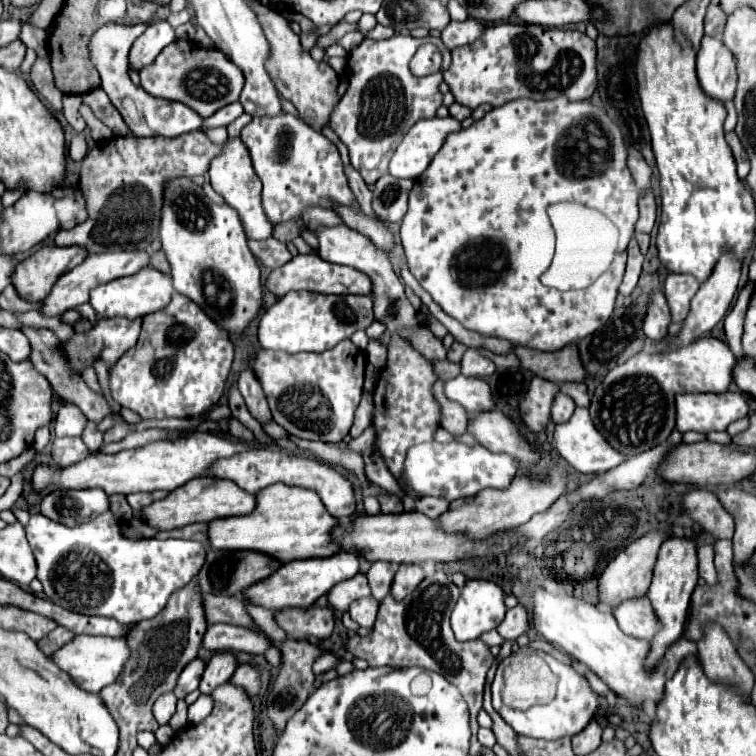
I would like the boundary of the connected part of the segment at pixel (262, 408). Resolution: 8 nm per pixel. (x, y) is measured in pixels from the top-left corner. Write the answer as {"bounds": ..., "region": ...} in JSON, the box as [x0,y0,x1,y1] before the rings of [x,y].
{"bounds":[237,368,273,424],"region":[[[243,368],[237,384],[239,384],[241,396],[245,398],[245,404],[247,404],[247,410],[251,412],[251,416],[255,420],[259,420],[261,424],[271,422],[273,418],[271,418],[265,394],[263,394],[263,388],[259,386],[259,380],[253,376],[253,372],[249,368]]]}

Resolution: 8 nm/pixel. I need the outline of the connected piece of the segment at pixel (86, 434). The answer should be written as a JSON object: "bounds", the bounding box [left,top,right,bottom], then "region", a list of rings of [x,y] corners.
{"bounds":[82,421,103,454],"region":[[[88,421],[82,434],[82,440],[92,454],[96,453],[103,443],[103,435],[102,432],[98,431],[96,423]]]}

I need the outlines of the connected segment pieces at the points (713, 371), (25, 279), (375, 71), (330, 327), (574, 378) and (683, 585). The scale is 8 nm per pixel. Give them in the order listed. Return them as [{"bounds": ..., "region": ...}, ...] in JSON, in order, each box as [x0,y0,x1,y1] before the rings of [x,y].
[{"bounds":[589,336,735,458],"region":[[[711,336],[671,352],[639,352],[625,364],[615,366],[595,388],[589,406],[591,420],[603,438],[627,458],[661,446],[675,428],[675,394],[725,392],[733,380],[731,370],[735,362],[729,346]]]},{"bounds":[11,244,89,302],"region":[[[47,244],[23,262],[17,262],[11,274],[11,284],[15,286],[19,298],[27,302],[41,302],[51,292],[53,282],[81,264],[87,254],[89,252],[81,246],[61,248]]]},{"bounds":[331,34,451,184],"region":[[[395,34],[387,40],[369,40],[365,38],[357,48],[349,52],[347,58],[347,76],[349,88],[343,94],[331,116],[331,130],[341,138],[341,142],[349,148],[353,168],[363,176],[367,184],[375,184],[383,174],[387,174],[387,164],[391,160],[391,152],[395,152],[397,144],[409,132],[409,128],[423,118],[435,118],[437,108],[443,104],[443,94],[439,92],[439,84],[443,82],[441,72],[433,76],[417,78],[409,70],[409,62],[417,48],[425,42],[437,42],[439,52],[443,54],[443,68],[451,64],[451,52],[443,46],[441,38],[413,38]]]},{"bounds":[259,292,373,352],"region":[[[289,292],[265,310],[259,322],[259,344],[267,350],[297,352],[323,352],[337,342],[351,338],[353,332],[365,330],[373,322],[373,300],[365,294],[315,294],[315,292]]]},{"bounds":[515,344,587,384],"region":[[[577,344],[565,346],[563,350],[555,352],[541,352],[531,350],[527,346],[515,346],[515,354],[521,358],[523,368],[557,384],[583,382],[587,378],[587,370],[581,364]]]},{"bounds":[647,536,699,666],"region":[[[669,536],[659,550],[657,556],[657,564],[655,564],[655,574],[653,574],[653,582],[651,588],[647,592],[647,598],[651,600],[663,630],[661,634],[655,634],[653,642],[651,642],[651,654],[647,658],[647,666],[655,666],[659,662],[659,658],[665,654],[665,648],[671,646],[675,640],[679,640],[685,620],[687,620],[687,610],[689,610],[689,598],[693,594],[693,588],[697,586],[699,574],[697,574],[697,542],[691,538],[677,538],[677,536]]]}]

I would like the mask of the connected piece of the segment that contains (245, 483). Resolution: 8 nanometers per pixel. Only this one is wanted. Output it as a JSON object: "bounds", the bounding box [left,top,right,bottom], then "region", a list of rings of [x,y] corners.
{"bounds":[209,448,355,520],"region":[[[253,448],[253,450],[239,452],[239,454],[233,454],[229,458],[221,458],[217,462],[213,462],[209,474],[213,478],[227,478],[251,494],[259,492],[261,488],[265,488],[273,482],[303,486],[303,488],[315,490],[321,496],[321,500],[323,500],[323,504],[331,516],[335,516],[339,520],[347,520],[355,514],[355,498],[353,498],[351,482],[347,478],[343,478],[333,466],[323,464],[311,456],[293,456],[293,454],[277,452],[273,448],[263,448],[263,450]]]}

